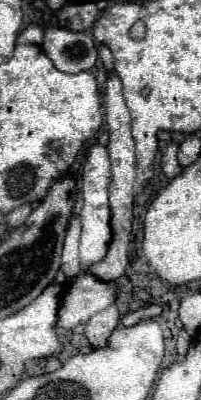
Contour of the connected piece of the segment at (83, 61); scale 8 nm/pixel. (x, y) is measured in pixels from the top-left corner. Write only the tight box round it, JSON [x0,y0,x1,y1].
[41,28,99,74]

